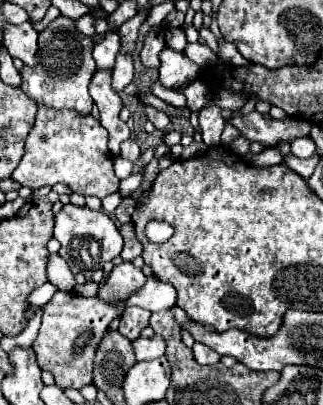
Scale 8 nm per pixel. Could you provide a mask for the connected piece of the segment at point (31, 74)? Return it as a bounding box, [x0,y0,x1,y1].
[19,16,95,116]

